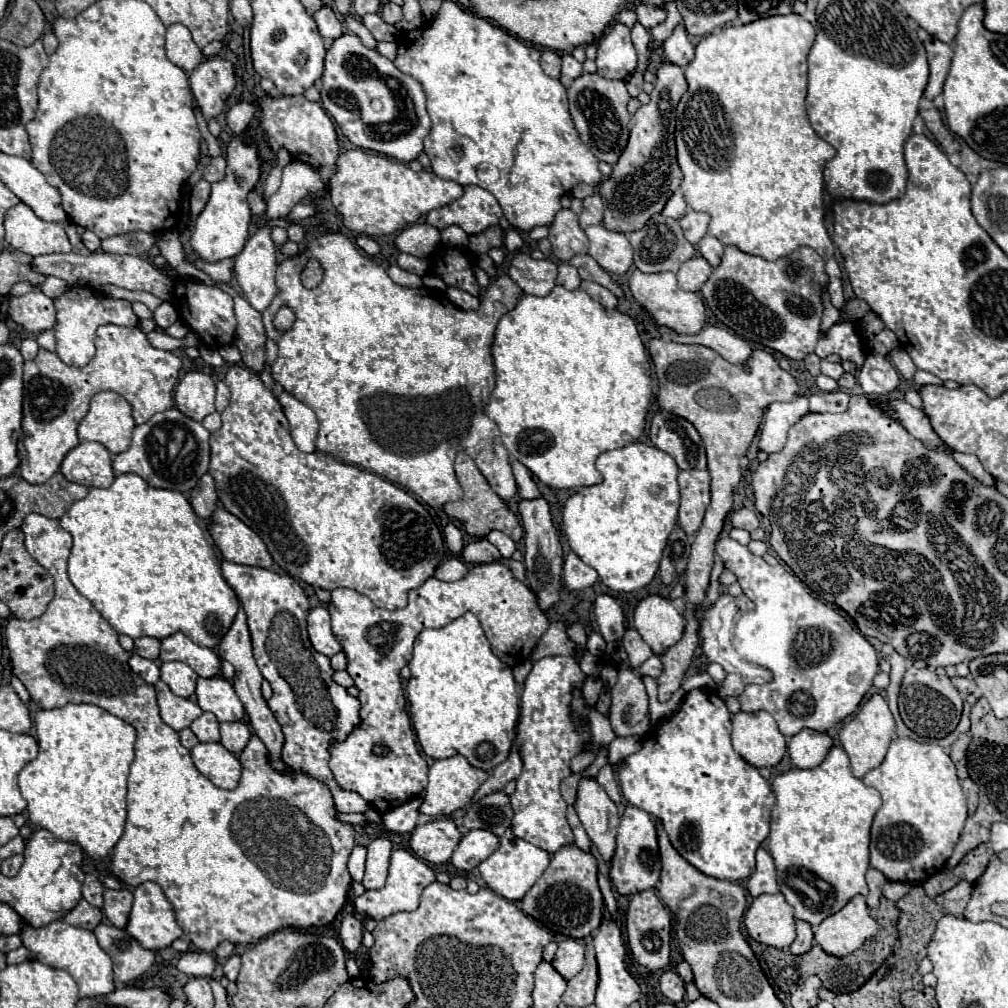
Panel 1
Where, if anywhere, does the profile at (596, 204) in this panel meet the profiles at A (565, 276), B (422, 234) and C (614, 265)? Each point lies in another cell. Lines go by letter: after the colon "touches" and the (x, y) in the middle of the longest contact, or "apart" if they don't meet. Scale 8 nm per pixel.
A: apart
B: apart
C: touches (592, 225)

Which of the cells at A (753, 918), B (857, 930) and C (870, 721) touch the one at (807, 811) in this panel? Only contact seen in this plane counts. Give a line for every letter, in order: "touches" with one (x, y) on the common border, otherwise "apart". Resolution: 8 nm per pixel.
A: touches (788, 904)
B: touches (840, 909)
C: touches (849, 763)

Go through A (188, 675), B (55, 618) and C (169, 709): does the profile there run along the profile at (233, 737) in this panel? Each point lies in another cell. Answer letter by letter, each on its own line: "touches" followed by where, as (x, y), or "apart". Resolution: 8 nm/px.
A: apart
B: touches (245, 746)
C: apart

